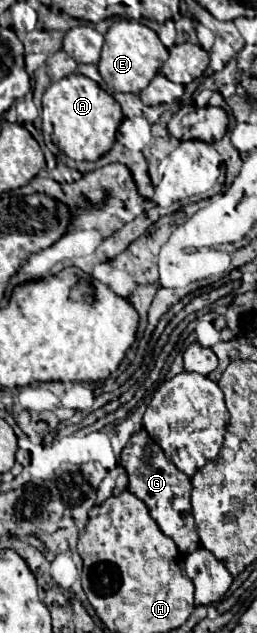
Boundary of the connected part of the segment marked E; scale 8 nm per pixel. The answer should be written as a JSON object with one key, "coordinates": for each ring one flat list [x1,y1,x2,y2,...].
{"coordinates":[[121,18,115,20,105,34,105,44,97,68,109,90,139,94,157,76,165,60,167,60,167,48,153,30,137,20]]}

